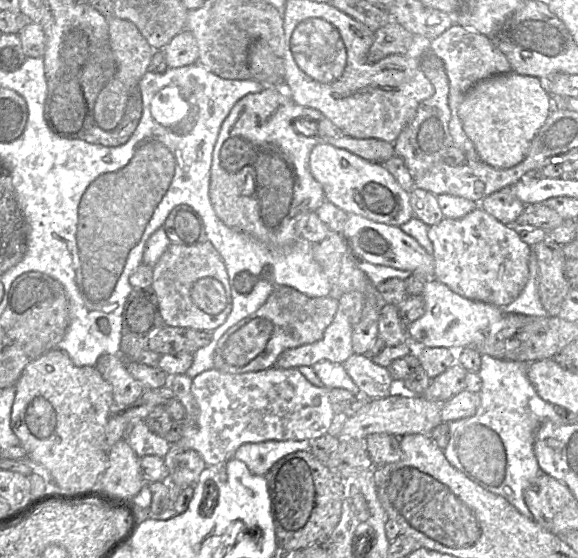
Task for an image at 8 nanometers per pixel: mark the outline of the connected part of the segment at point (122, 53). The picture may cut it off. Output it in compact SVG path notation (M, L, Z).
M115 16L109 17L107 21L110 46L116 60L117 71L113 79L101 90L96 99L94 119L100 128L112 130L121 121L129 96L134 88L139 86L140 80L148 71L154 49L132 22Z

